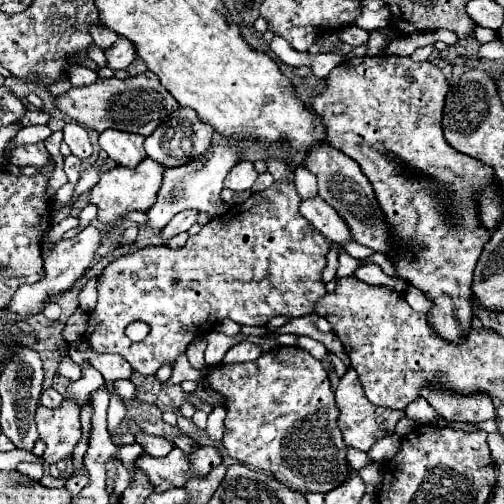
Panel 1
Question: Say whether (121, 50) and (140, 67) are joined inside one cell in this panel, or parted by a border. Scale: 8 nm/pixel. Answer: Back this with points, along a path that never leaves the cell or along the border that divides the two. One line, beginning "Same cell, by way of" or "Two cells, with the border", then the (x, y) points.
Two cells, with the border (115, 72), (127, 69), (128, 66), (137, 58)

